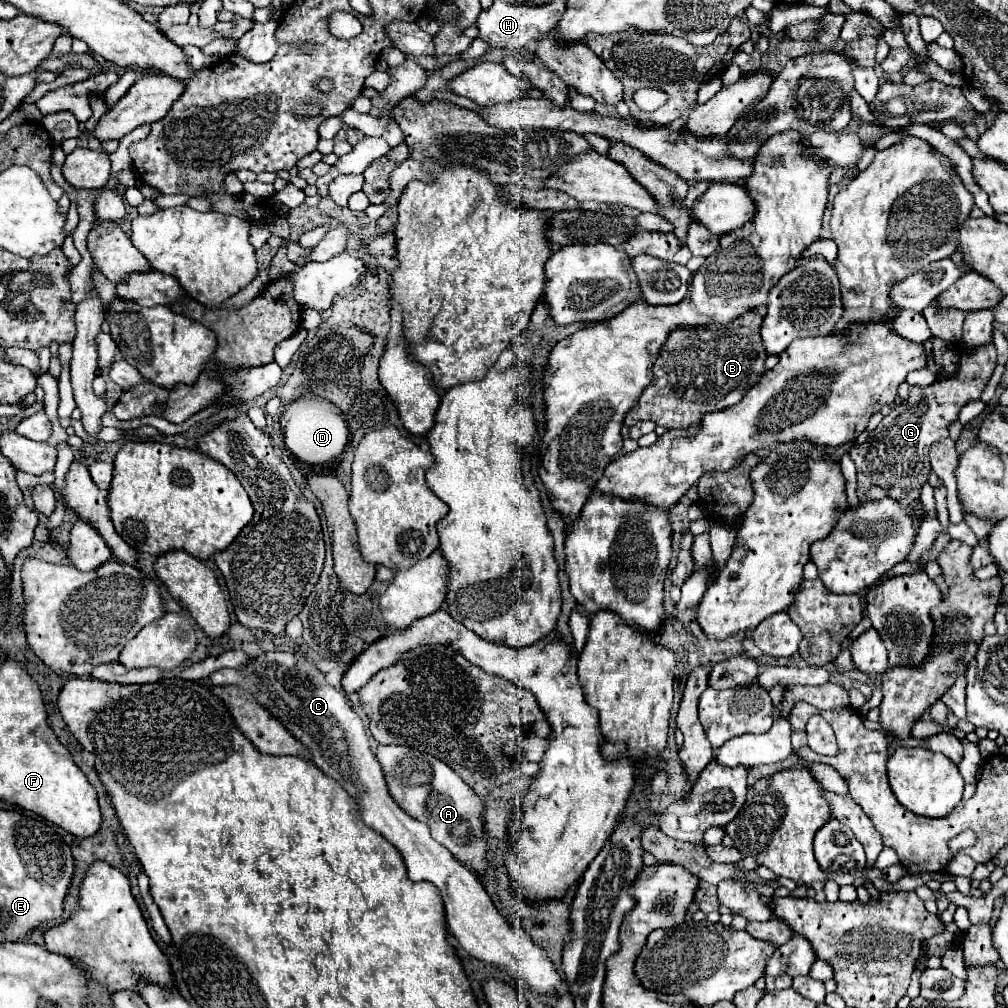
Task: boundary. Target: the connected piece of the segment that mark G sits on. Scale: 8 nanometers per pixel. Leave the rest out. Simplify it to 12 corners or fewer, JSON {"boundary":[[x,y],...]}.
{"boundary":[[994,344],[882,418],[850,448],[860,502],[914,508],[964,404],[996,368]]}

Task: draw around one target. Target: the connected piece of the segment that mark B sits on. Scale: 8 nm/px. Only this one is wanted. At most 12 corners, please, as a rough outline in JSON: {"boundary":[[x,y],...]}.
{"boundary":[[756,310],[670,334],[624,424],[668,430],[762,378]]}

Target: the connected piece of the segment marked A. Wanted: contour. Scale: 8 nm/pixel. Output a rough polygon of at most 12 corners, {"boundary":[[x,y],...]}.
{"boundary":[[378,746],[394,802],[476,874],[484,802],[444,762]]}

